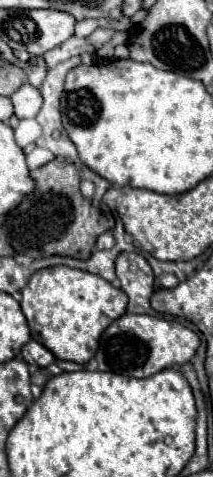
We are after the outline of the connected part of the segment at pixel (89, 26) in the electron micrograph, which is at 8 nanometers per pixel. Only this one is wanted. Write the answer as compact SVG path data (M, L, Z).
M83 19L75 25L75 35L77 37L87 37L99 27L99 19Z

